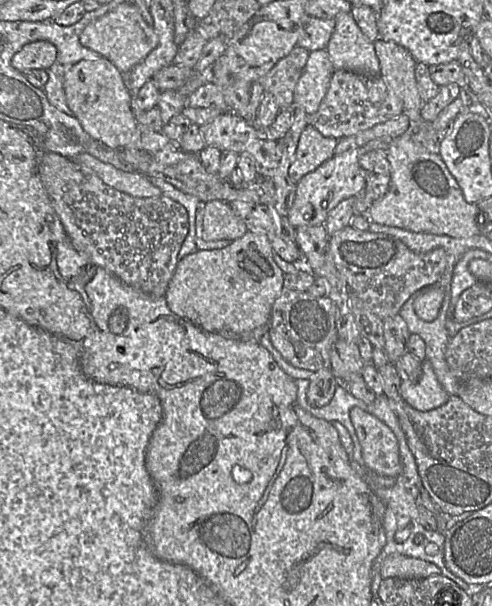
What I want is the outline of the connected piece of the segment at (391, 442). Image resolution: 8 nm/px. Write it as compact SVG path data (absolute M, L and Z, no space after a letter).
M353 407L350 420L356 430L365 466L380 476L396 478L402 471L399 443L394 432L376 416Z

